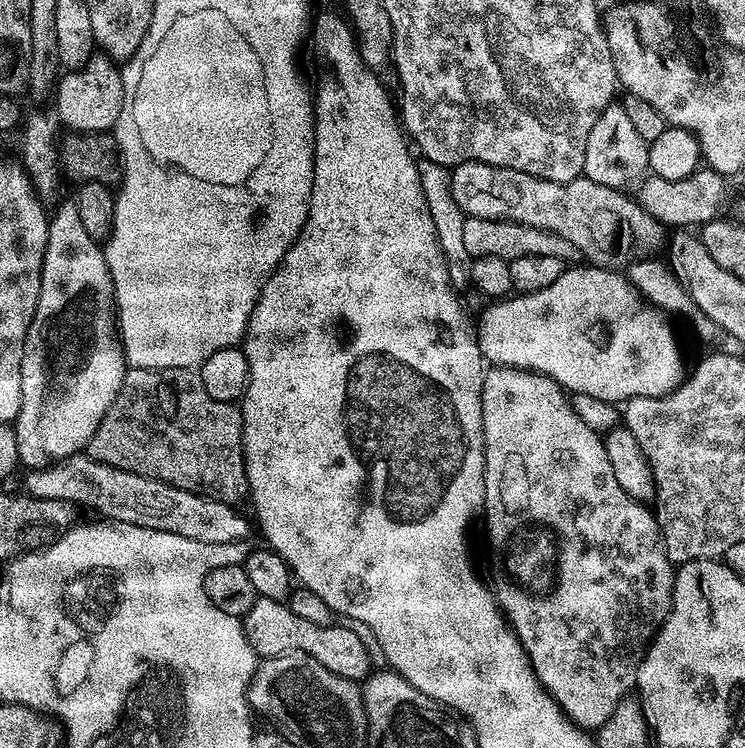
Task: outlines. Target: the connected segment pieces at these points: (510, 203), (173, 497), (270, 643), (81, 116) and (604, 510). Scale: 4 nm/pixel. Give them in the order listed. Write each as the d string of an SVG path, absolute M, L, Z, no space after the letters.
M477 160L457 164L451 173L454 201L466 217L509 220L550 230L558 238L566 238L589 265L597 268L624 270L635 260L655 257L656 251L665 247L665 225L646 214L631 195L623 196L626 194L621 189L602 186L585 175L570 182L550 182L522 170Z
M87 454L68 456L27 475L27 495L37 500L65 500L81 509L94 508L112 522L182 534L182 538L194 538L194 542L230 542L249 535L247 518L239 516L233 505L103 464Z
M270 598L256 599L254 606L250 606L250 610L242 618L242 623L244 636L250 642L250 646L256 652L257 657L267 658L285 656L291 652L304 652L310 658L322 662L322 666L326 666L326 670L334 670L334 674L338 674L347 680L360 682L369 675L370 661L366 649L362 646L362 641L351 630L344 628L343 623L334 622L330 626L314 626L314 622L309 622L307 618L298 618L298 614L294 614L294 610L290 610L285 601L271 600Z
M96 58L84 68L65 71L54 88L54 112L61 125L76 134L115 129L116 119L124 105L124 83L120 73L121 69L107 58Z
M492 366L485 371L484 385L482 386L482 422L484 423L484 507L482 509L482 521L488 527L488 544L492 547L492 580L490 579L491 587L494 589L496 603L500 605L501 612L504 613L507 621L516 631L516 636L524 644L526 654L532 663L532 669L535 670L536 676L542 682L543 686L560 704L560 709L565 716L570 717L579 728L585 730L598 730L608 719L610 714L616 709L616 705L622 697L625 697L627 692L636 683L636 671L640 665L640 659L644 657L645 646L652 643L652 638L655 636L658 629L664 624L665 618L670 614L670 606L672 605L672 577L674 575L674 566L669 562L668 556L664 553L664 542L660 538L660 527L656 521L653 509L647 503L631 500L626 494L626 490L622 490L622 486L618 486L618 478L614 478L614 469L610 466L610 458L606 458L606 446L604 445L603 435L594 430L590 430L590 426L586 426L586 422L582 422L582 418L578 416L569 393L560 387L557 380L552 380L551 377L541 374L538 371L529 370L523 367L507 367L507 366Z

